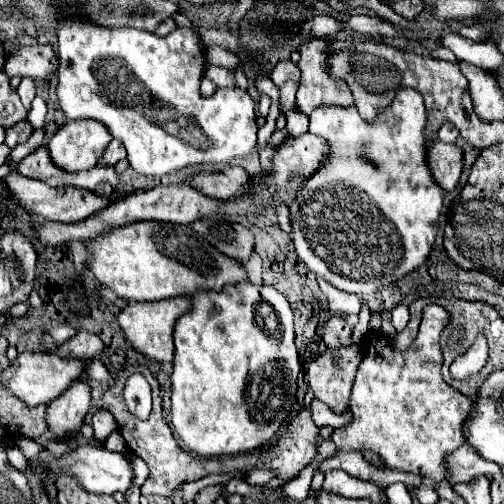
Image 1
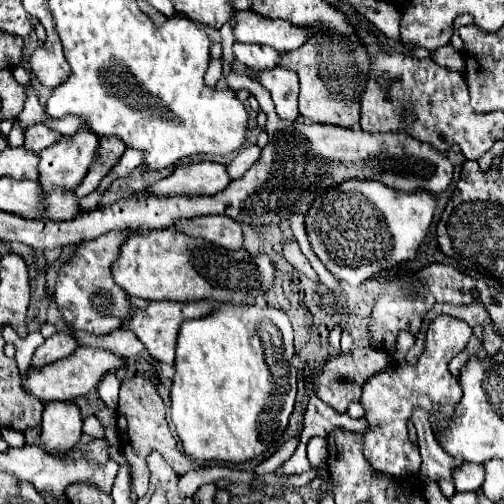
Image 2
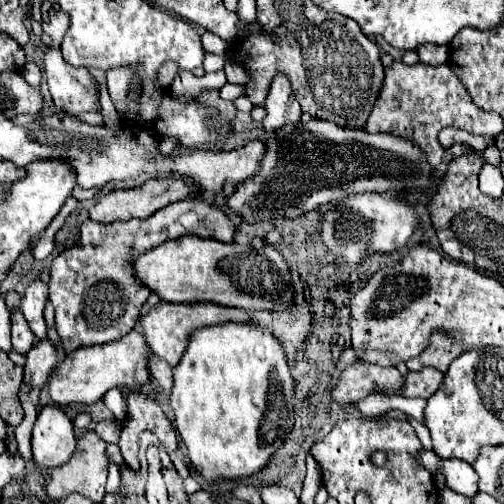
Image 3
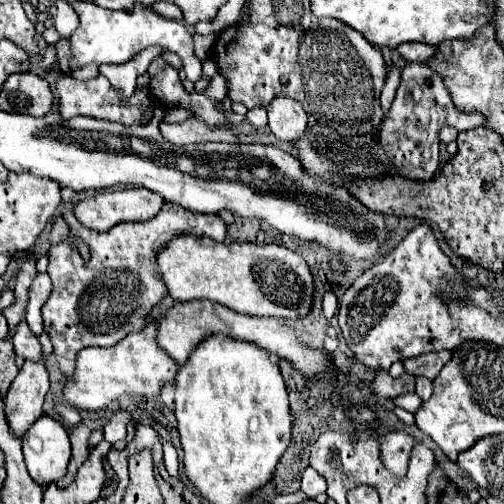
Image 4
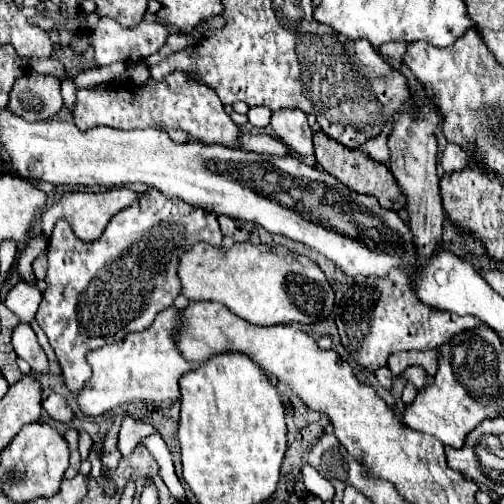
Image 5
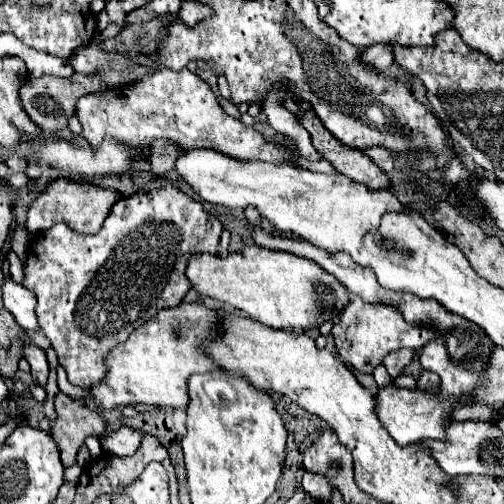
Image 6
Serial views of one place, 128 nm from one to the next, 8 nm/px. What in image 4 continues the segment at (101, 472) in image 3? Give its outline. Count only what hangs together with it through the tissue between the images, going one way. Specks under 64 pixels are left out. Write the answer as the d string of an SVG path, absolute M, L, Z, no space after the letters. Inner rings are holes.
M78 424L74 426L72 434L70 434L70 442L72 442L72 458L70 458L70 466L68 472L62 480L58 480L56 484L60 488L66 488L68 484L72 484L72 480L76 478L76 472L80 468L80 464L88 458L88 436L90 436L90 428L86 424Z

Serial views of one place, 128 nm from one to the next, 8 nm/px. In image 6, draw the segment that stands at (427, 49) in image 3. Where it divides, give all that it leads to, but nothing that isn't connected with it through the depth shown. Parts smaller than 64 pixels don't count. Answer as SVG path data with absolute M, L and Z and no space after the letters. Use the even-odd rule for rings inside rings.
M374 44L366 50L360 52L360 60L372 68L374 72L384 72L388 66L392 66L394 56L392 56L392 48L386 44Z

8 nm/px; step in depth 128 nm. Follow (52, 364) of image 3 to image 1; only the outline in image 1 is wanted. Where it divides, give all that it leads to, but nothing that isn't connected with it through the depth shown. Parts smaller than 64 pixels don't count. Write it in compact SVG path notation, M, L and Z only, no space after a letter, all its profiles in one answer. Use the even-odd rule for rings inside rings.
M76 332L76 336L72 336L70 340L66 340L64 344L58 344L52 352L62 356L62 358L94 358L96 354L102 352L102 340L90 332Z

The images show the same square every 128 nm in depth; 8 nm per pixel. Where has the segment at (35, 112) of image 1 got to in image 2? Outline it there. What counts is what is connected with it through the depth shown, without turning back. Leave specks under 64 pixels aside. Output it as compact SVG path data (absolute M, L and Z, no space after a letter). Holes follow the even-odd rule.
M34 124L34 126L30 126L30 128L26 130L22 148L38 154L40 150L56 144L60 138L62 138L62 134L56 132L56 130L52 130L52 128L48 128L46 124Z

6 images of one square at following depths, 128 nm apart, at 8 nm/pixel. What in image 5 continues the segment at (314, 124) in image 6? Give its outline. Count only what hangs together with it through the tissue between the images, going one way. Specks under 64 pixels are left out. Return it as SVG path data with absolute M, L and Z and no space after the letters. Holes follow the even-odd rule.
M314 132L314 152L316 152L316 160L318 164L328 172L332 174L336 180L340 180L344 186L352 188L354 192L360 192L360 194L372 194L378 198L380 206L386 206L386 208L392 208L394 212L398 212L400 208L406 206L406 200L404 200L404 194L400 192L400 186L396 184L396 178L392 176L392 172L372 160L368 154L364 154L362 150L350 150L342 144L338 144L336 140L328 138L324 132Z

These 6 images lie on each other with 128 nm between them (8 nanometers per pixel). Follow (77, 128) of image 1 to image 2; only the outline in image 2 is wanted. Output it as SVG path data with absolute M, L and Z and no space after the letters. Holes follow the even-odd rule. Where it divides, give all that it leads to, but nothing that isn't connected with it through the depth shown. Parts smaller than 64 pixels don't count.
M82 130L76 136L64 136L60 144L40 152L38 182L42 192L48 194L52 188L62 188L64 192L74 190L88 174L96 148L98 136Z

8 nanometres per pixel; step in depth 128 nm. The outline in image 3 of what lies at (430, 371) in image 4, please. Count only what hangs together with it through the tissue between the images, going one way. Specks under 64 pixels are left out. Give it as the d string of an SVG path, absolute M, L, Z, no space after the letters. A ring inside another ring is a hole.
M432 336L432 344L420 356L408 360L406 366L410 370L420 370L424 366L430 366L440 372L446 372L448 364L456 360L462 352L464 352L462 344L452 344L452 342L444 344L444 336Z

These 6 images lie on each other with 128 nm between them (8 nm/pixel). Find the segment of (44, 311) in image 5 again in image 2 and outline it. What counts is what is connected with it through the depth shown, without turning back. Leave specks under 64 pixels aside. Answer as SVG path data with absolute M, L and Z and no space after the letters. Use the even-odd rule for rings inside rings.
M196 216L184 218L174 224L178 232L184 232L192 238L204 238L228 250L240 250L242 244L242 226L228 216ZM142 228L132 230L132 232L112 230L94 240L82 240L82 244L76 248L72 258L60 266L54 298L60 310L60 318L66 322L68 328L104 336L118 330L132 316L130 296L114 282L110 268L120 256L120 246L130 236L136 236L140 232L144 230Z

